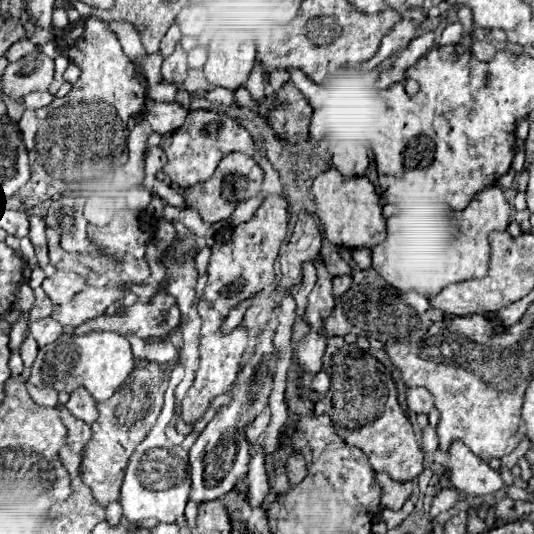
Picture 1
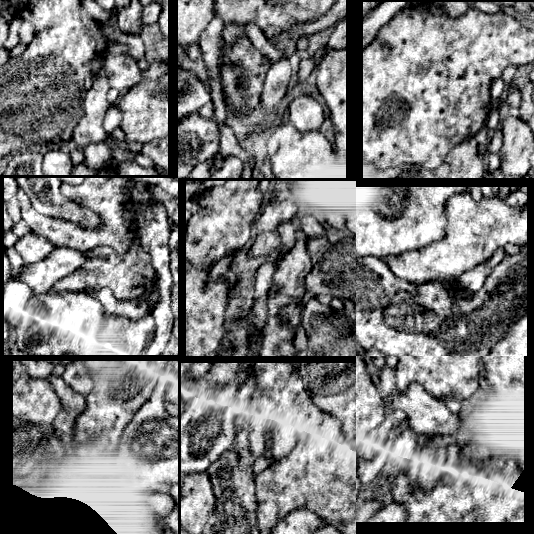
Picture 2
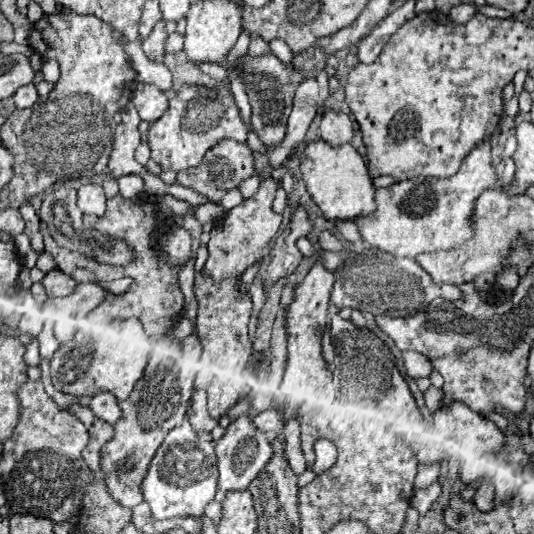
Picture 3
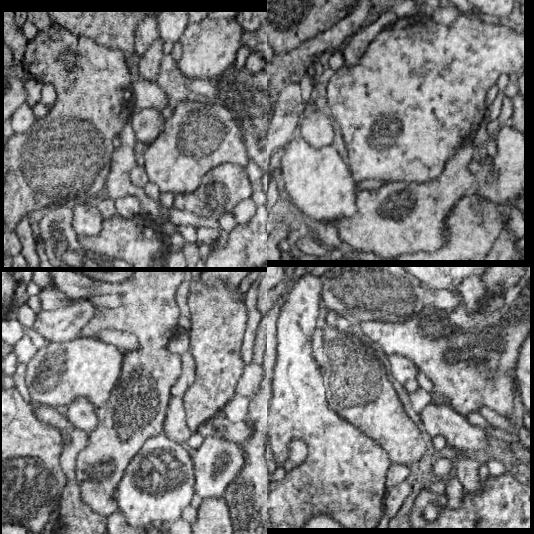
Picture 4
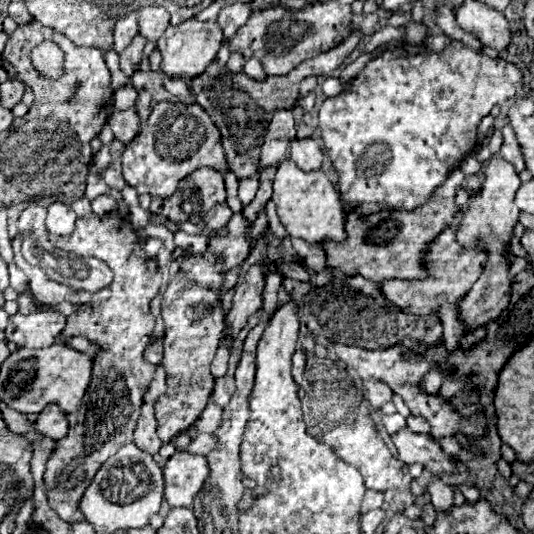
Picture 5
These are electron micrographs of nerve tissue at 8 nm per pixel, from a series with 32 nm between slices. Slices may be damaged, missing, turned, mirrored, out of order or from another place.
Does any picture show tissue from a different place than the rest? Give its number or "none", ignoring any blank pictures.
none

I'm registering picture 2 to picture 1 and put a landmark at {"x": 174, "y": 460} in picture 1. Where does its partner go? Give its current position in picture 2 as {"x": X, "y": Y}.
{"x": 170, "y": 430}

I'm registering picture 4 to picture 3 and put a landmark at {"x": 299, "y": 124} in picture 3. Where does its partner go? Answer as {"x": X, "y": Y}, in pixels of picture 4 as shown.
{"x": 281, "y": 128}

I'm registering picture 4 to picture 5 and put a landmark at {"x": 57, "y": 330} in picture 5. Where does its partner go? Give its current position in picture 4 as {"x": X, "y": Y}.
{"x": 83, "y": 323}

